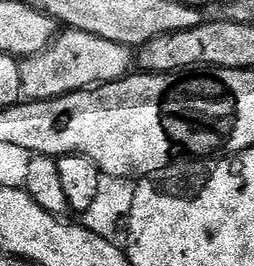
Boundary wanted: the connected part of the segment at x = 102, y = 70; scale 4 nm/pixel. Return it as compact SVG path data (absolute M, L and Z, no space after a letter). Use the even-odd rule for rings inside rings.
M72 29L63 31L39 56L25 57L20 63L20 91L27 100L52 100L72 92L123 79L130 71L131 51L119 44Z

